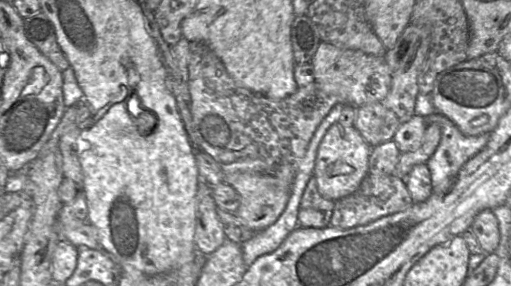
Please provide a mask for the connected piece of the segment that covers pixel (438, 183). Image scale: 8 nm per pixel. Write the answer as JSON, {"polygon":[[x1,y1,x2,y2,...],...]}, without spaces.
{"polygon":[[418,93,415,104,415,114,426,118,428,124,436,123,441,129,441,139,433,155,426,162,430,171,433,193,444,195,449,191,461,167,487,143,490,133,467,136,446,116,436,112,430,94]]}

